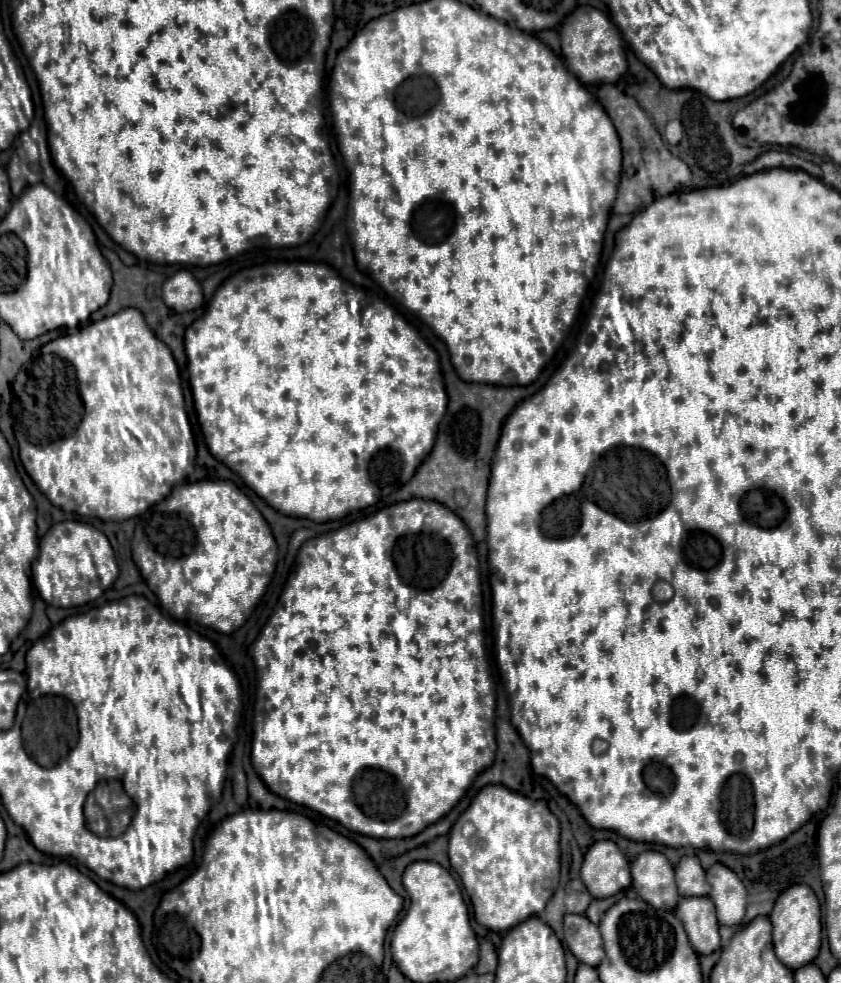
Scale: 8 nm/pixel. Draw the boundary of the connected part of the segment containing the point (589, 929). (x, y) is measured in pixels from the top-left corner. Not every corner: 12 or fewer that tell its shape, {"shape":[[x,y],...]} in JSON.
{"shape":[[584,914],[564,916],[570,952],[598,966],[604,946],[598,926]]}

